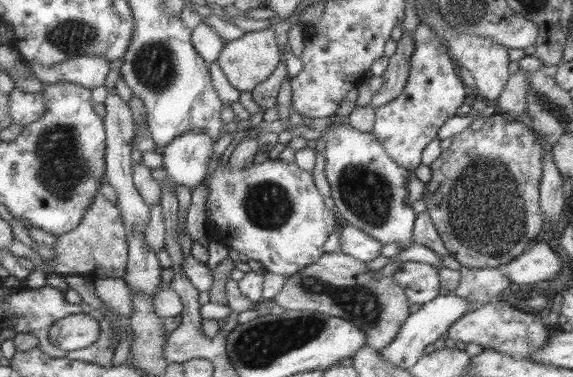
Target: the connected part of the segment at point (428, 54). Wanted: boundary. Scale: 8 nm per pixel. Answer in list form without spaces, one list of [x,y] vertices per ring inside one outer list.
[[[418,24],[412,32],[414,51],[408,59],[410,71],[402,92],[383,106],[374,108],[372,133],[379,139],[388,157],[400,167],[412,173],[420,165],[420,155],[424,146],[434,137],[440,125],[456,113],[464,97],[470,92],[460,80],[454,63],[446,53],[434,30],[428,25]]]

